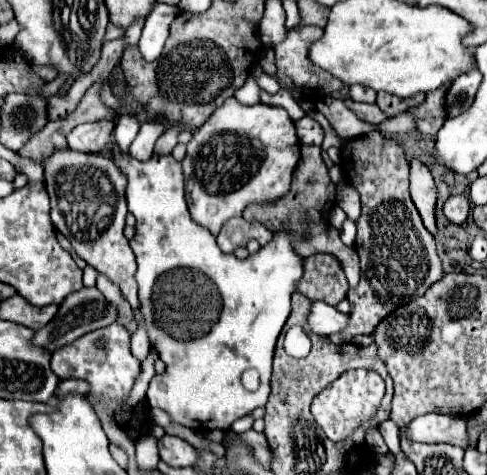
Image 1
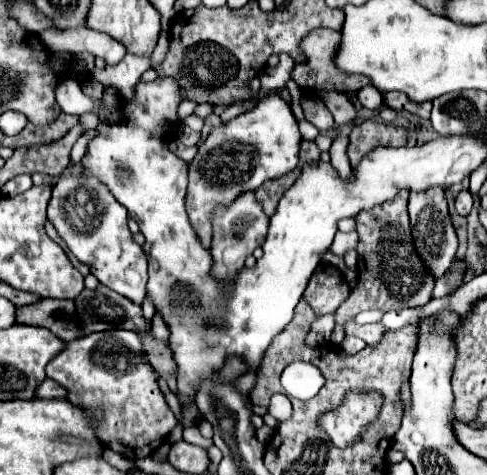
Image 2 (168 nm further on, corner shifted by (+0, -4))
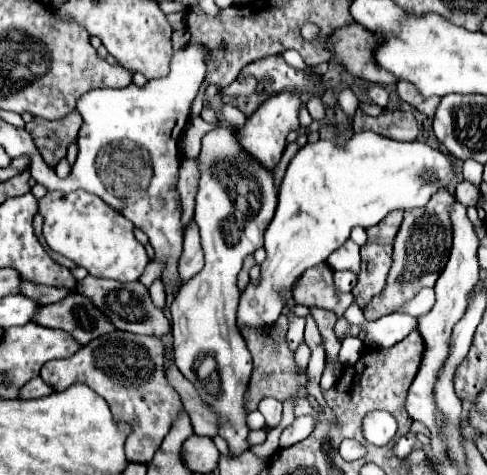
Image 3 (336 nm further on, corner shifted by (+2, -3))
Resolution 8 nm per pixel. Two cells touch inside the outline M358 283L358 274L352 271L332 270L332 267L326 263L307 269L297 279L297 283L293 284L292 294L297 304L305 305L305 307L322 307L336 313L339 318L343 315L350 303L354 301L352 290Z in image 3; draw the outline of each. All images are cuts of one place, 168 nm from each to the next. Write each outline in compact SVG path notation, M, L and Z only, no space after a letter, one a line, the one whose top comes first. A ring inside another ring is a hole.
M326 263L307 269L293 284L292 294L297 304L322 307L336 313L339 318L354 301L352 292L338 294L333 282L332 267Z
M334 270L333 282L338 294L347 294L352 292L355 284L358 283L358 274L352 273L352 271Z

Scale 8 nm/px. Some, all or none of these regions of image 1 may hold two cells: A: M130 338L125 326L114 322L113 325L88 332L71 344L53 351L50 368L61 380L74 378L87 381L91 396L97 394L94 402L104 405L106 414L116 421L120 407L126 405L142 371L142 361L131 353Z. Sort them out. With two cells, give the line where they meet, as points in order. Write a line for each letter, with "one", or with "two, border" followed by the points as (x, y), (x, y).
A: one

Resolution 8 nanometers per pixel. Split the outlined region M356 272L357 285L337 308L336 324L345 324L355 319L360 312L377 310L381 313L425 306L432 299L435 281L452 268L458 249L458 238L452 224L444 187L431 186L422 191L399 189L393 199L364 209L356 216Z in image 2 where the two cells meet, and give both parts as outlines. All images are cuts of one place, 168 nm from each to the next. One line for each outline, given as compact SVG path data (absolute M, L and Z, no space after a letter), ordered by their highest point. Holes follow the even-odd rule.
M431 186L422 191L410 191L408 212L415 249L423 262L434 273L435 279L452 268L458 249L458 238L452 224L444 187Z
M407 188L399 189L393 199L377 204L374 208L361 210L357 214L357 285L334 312L336 324L343 325L348 320L355 319L360 312L399 311L425 306L431 301L436 279L415 249L408 212L409 195Z

